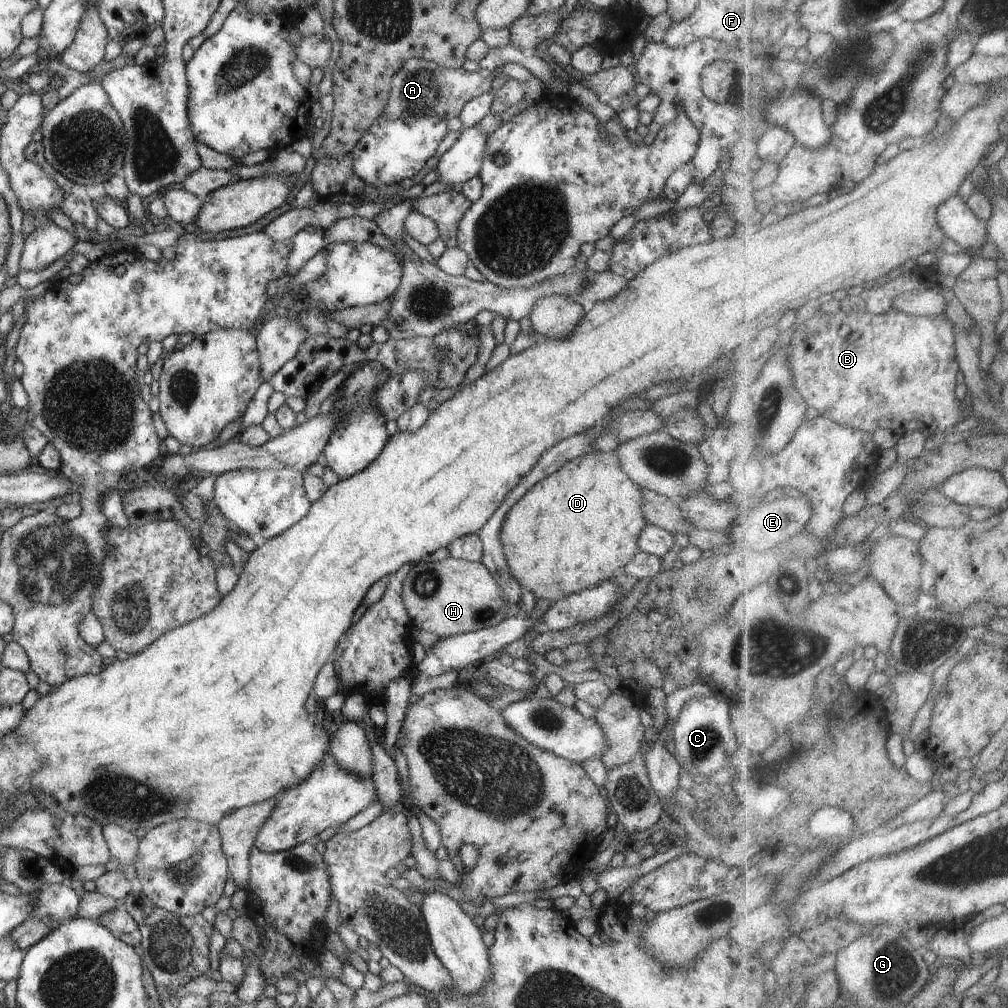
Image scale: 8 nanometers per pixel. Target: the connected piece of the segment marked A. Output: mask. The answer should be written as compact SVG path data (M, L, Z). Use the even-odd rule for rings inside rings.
M411 58L392 77L389 101L382 115L389 119L406 118L414 115L422 118L424 115L436 115L441 119L450 120L459 116L466 102L488 93L491 90L495 72L486 69L466 71L460 69L447 69L424 59Z

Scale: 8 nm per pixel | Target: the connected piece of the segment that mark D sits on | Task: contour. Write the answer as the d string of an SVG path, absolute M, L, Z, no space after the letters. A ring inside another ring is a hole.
M595 450L589 455L569 460L562 468L559 468L551 475L545 476L539 480L533 487L530 487L508 511L508 514L502 521L500 527L500 542L502 543L502 550L504 558L510 574L516 579L516 582L521 586L522 590L530 590L537 598L544 598L550 603L558 602L565 596L580 592L582 589L589 589L595 587L601 582L610 581L619 571L622 571L625 564L639 551L637 540L638 535L643 531L643 528L648 524L647 520L641 511L641 492L644 491L636 483L634 483L625 472L620 468L617 452L612 451L605 453Z

